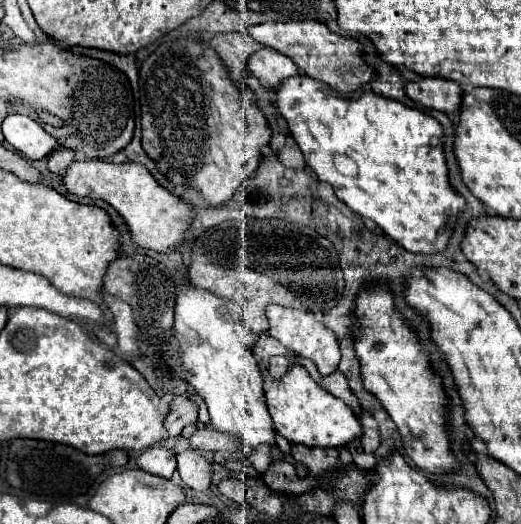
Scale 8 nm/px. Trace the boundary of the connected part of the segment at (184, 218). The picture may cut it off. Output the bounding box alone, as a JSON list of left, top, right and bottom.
[63,160,193,252]

